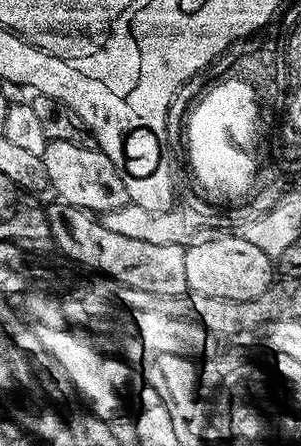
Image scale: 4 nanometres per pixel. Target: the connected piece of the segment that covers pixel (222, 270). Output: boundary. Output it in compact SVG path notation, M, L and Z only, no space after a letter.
M238 233L220 238L192 241L185 249L185 280L190 293L201 296L225 296L225 300L253 300L271 287L272 255L261 252Z

